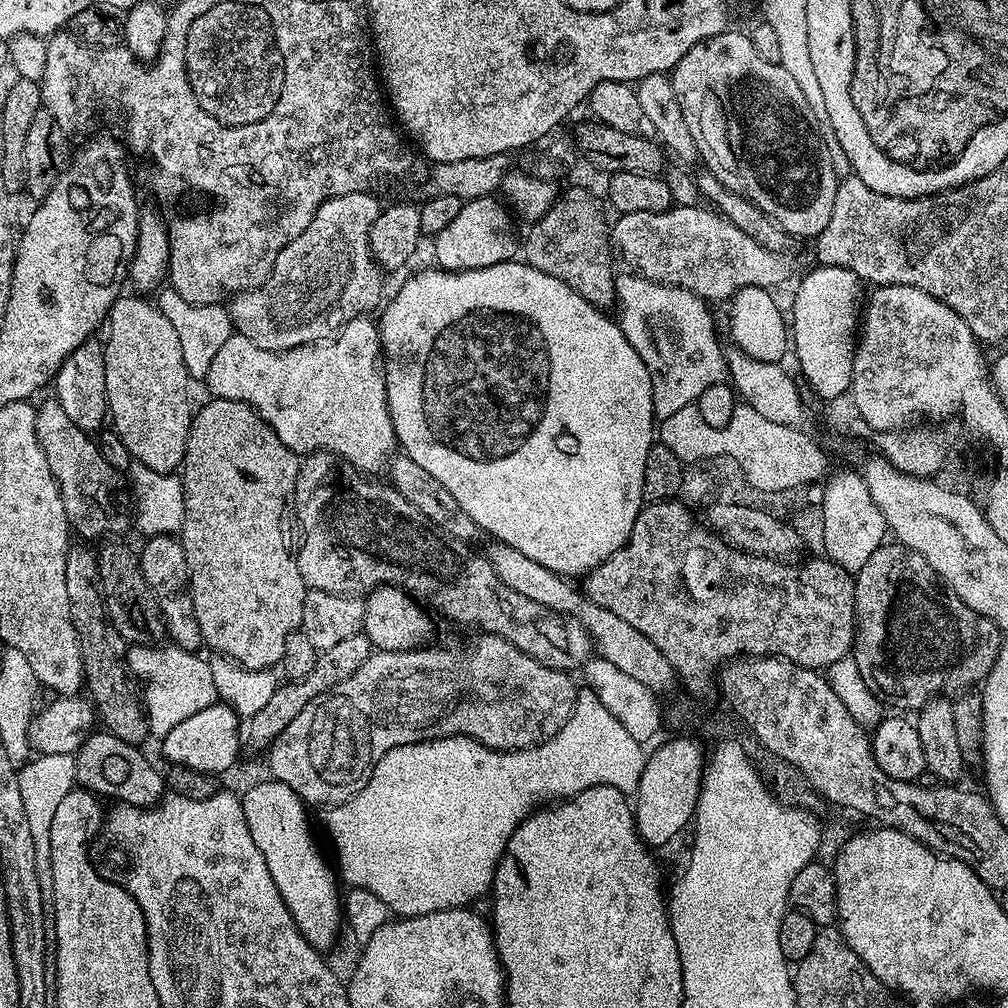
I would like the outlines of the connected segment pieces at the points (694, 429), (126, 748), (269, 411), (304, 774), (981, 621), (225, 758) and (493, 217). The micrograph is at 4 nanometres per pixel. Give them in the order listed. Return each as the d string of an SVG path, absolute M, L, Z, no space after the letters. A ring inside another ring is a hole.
M743 402L737 403L725 428L706 426L695 404L677 410L670 414L670 418L659 421L658 440L674 450L679 460L688 466L696 466L700 460L706 460L713 453L728 452L728 455L740 460L749 480L760 488L783 488L784 485L789 485L798 490L802 484L812 484L823 474L826 460L822 450L813 448L803 438L803 431L799 427L770 422L770 418L758 414L758 410Z
M107 730L93 731L87 742L80 747L80 751L75 753L76 778L79 787L95 794L97 797L105 798L104 796L109 796L110 799L116 800L112 802L132 804L135 808L153 807L165 795L166 780L162 772L159 772L140 751L141 749L137 745L122 742L122 738L113 736Z
M359 317L349 324L345 324L335 336L326 340L317 340L311 344L303 344L300 348L291 348L285 352L271 352L270 350L262 350L262 346L258 346L254 342L250 342L250 338L234 334L230 338L226 338L224 345L218 350L218 354L214 357L214 362L210 362L210 370L206 377L206 385L212 391L211 395L218 400L237 400L243 404L251 404L258 413L282 438L282 442L290 451L295 452L297 456L307 457L307 452L316 452L319 448L329 448L333 452L333 457L343 458L357 468L362 474L376 474L379 470L387 469L388 461L392 459L397 451L396 431L392 425L390 418L390 410L386 402L386 386L384 385L384 370L382 367L382 349L380 347L380 331L377 325L372 321L368 321L367 317Z
M484 634L481 637L477 644L470 645L468 649L425 646L410 650L398 650L397 652L373 651L372 655L366 658L366 662L362 662L362 666L358 666L358 670L354 670L354 674L350 674L350 678L346 678L342 682L338 682L338 686L318 694L318 698L314 698L307 704L302 710L302 714L298 714L298 718L294 718L294 722L290 722L290 726L286 726L286 730L282 730L282 734L278 734L278 738L266 752L268 768L272 771L269 772L271 779L281 780L285 788L300 795L300 799L305 805L335 806L345 804L351 796L358 794L358 790L362 790L362 786L366 786L366 782L370 782L370 774L377 762L387 752L398 746L417 744L423 740L440 740L444 736L469 736L471 740L477 740L478 743L485 744L488 748L496 748L500 752L515 752L518 748L534 748L538 744L547 742L550 737L562 730L562 726L566 726L566 722L574 710L578 684L571 680L573 677L569 673L542 666L534 658L530 658L525 652L503 640L501 636Z
M884 542L875 548L869 558L866 559L866 564L854 576L856 582L856 638L854 641L854 659L857 664L858 673L861 674L861 678L864 679L866 686L876 696L883 698L885 701L888 699L890 703L897 704L900 708L919 710L928 701L937 699L941 694L959 694L983 682L988 676L988 671L991 670L996 661L996 655L1000 649L1002 632L996 627L993 620L978 615L974 610L970 610L970 606L966 606L966 602L962 602L957 596L952 595L952 589L944 581L940 580L939 575L927 564L926 558L922 554L904 547L899 542L891 543Z
M215 702L206 709L196 712L184 722L180 722L161 739L163 754L170 760L169 763L179 767L198 770L212 775L233 766L240 755L240 738L238 717L228 704Z
M494 196L465 201L460 213L434 238L437 265L445 271L464 271L503 264L518 254L518 236L509 209Z

